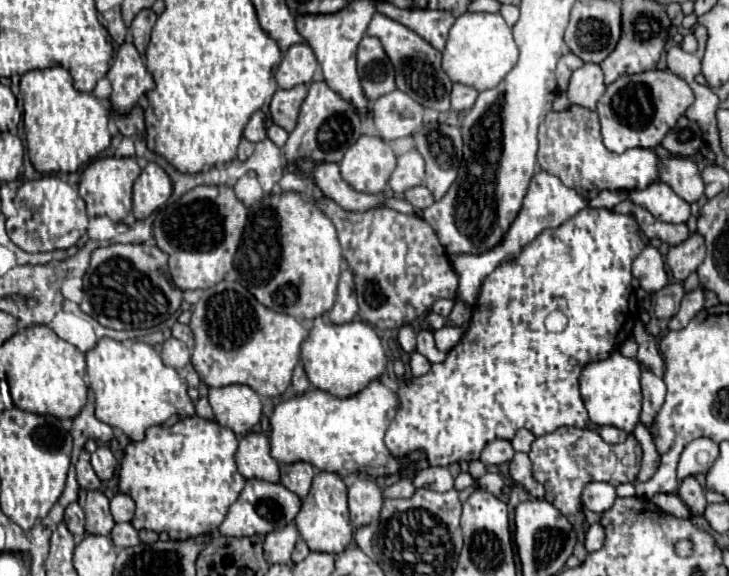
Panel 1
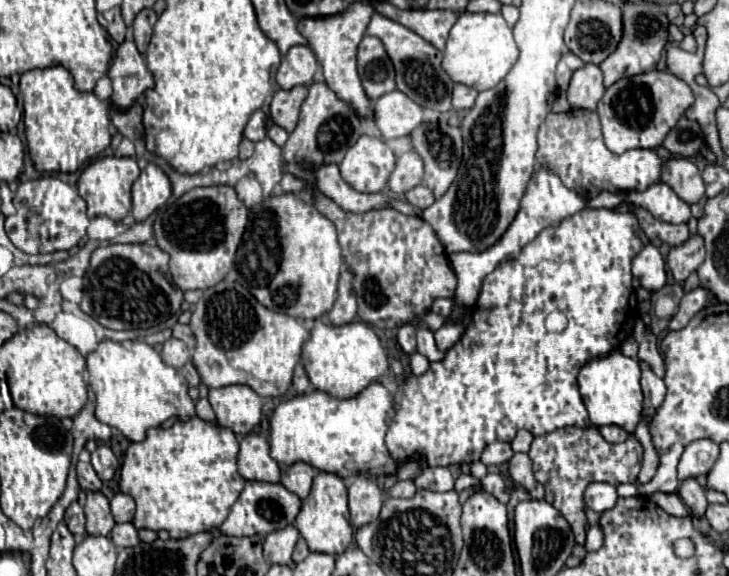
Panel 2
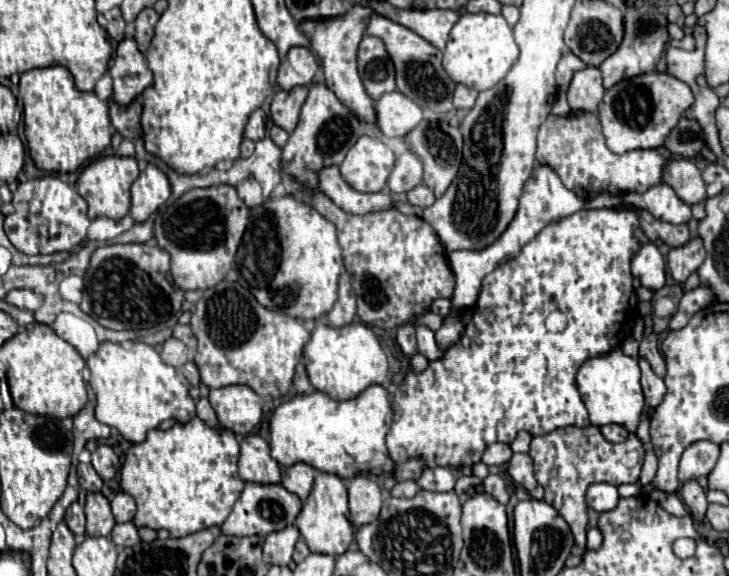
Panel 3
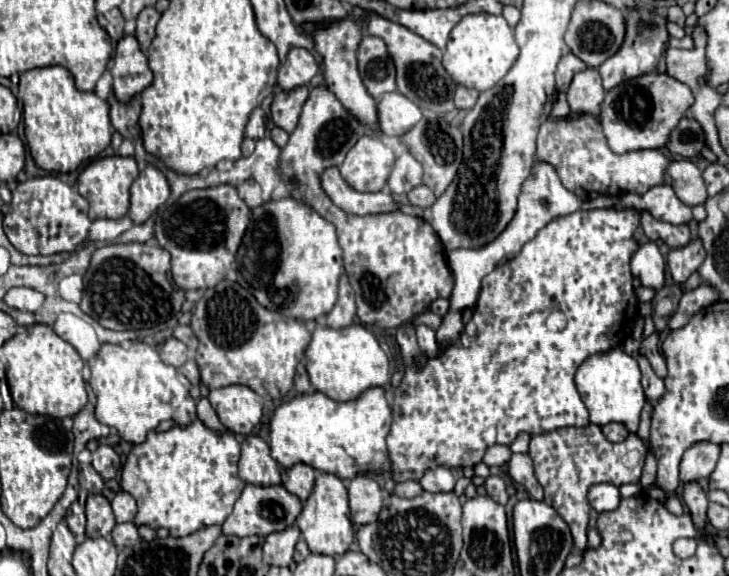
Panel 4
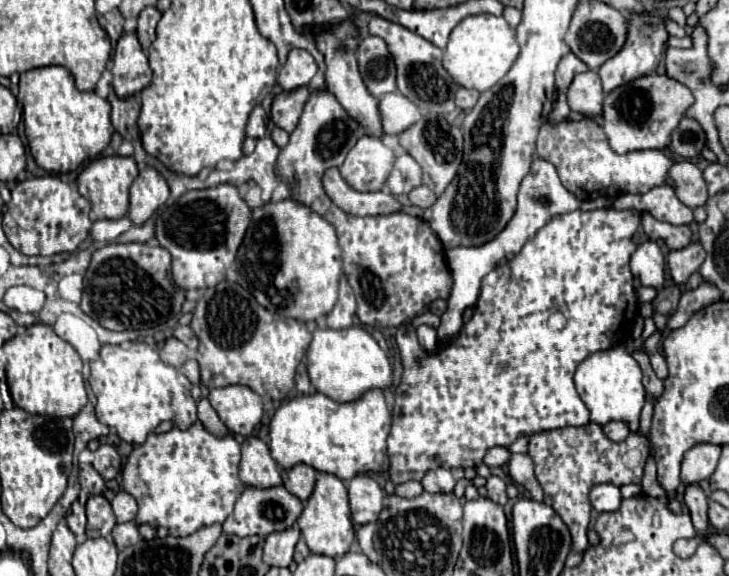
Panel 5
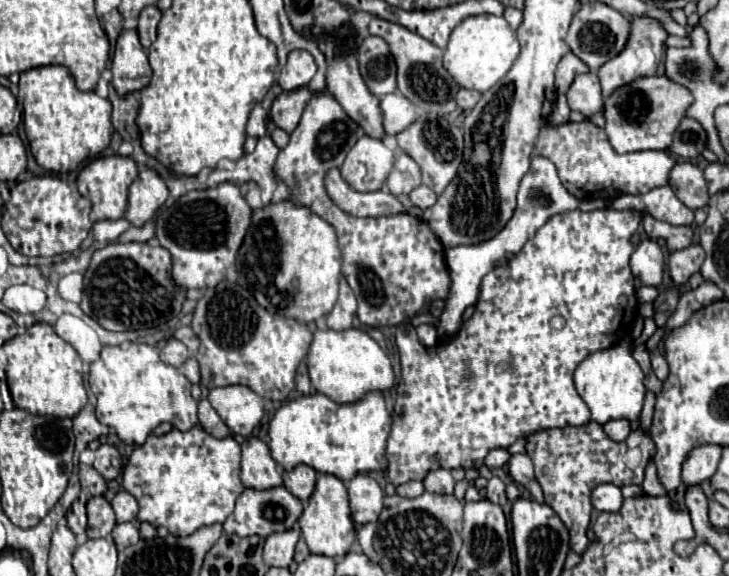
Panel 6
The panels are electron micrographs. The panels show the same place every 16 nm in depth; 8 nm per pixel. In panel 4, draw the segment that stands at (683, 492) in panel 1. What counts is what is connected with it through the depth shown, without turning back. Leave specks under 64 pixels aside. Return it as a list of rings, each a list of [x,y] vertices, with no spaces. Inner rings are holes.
[[[684,484],[684,504],[690,510],[692,522],[698,530],[704,530],[708,524],[706,510],[708,510],[708,498],[704,490],[698,484]]]

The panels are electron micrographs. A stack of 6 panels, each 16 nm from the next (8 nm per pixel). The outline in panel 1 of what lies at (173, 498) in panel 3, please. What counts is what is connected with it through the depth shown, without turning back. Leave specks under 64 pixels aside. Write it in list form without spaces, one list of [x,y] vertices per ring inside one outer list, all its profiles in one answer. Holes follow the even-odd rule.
[[[200,416],[170,428],[148,428],[142,442],[130,442],[120,464],[118,488],[136,502],[134,528],[168,532],[172,540],[216,530],[246,484],[236,468],[236,448],[238,440],[230,428]]]

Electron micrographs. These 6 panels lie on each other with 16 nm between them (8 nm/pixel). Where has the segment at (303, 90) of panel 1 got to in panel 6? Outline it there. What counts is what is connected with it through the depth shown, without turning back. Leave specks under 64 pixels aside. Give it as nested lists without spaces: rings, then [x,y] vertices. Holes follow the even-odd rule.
[[[308,86],[290,90],[290,92],[280,92],[272,104],[274,124],[290,134],[298,126],[300,116],[304,112],[306,104],[310,102],[310,98],[312,98],[312,94],[310,94]]]

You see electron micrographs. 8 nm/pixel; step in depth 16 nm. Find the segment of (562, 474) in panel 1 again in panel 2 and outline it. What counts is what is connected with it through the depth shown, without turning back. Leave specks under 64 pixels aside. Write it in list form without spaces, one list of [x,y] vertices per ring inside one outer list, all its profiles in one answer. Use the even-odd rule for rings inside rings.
[[[596,426],[588,428],[558,428],[550,434],[536,436],[530,446],[530,458],[534,464],[534,478],[544,486],[544,500],[552,504],[572,526],[576,544],[584,546],[586,542],[586,504],[584,490],[592,482],[608,482],[612,486],[636,482],[642,466],[642,444],[634,438],[634,456],[630,454],[628,442],[610,444],[602,438]]]

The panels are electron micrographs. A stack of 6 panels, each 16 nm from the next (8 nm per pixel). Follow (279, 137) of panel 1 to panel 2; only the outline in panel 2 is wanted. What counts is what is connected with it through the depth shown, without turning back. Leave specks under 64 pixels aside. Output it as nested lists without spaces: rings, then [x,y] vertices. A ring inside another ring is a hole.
[[[272,126],[270,130],[268,130],[268,136],[270,136],[270,140],[276,144],[276,146],[284,146],[286,144],[286,140],[288,140],[288,132],[286,130],[282,130],[280,126]]]

